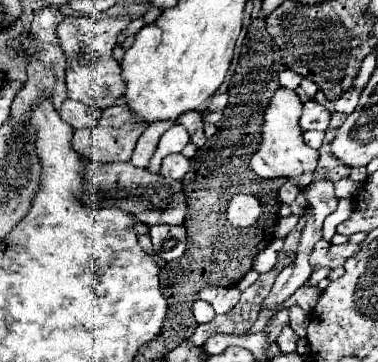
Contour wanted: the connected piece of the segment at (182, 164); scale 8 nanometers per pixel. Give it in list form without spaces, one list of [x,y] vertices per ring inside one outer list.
[[[182,153],[176,155],[168,155],[162,159],[162,169],[160,173],[164,177],[172,177],[172,179],[182,179],[190,169],[190,159],[186,159]]]

